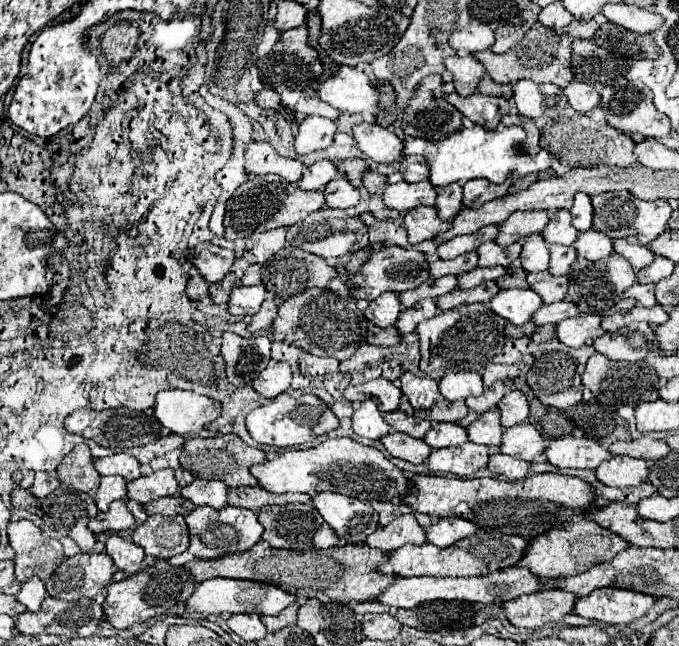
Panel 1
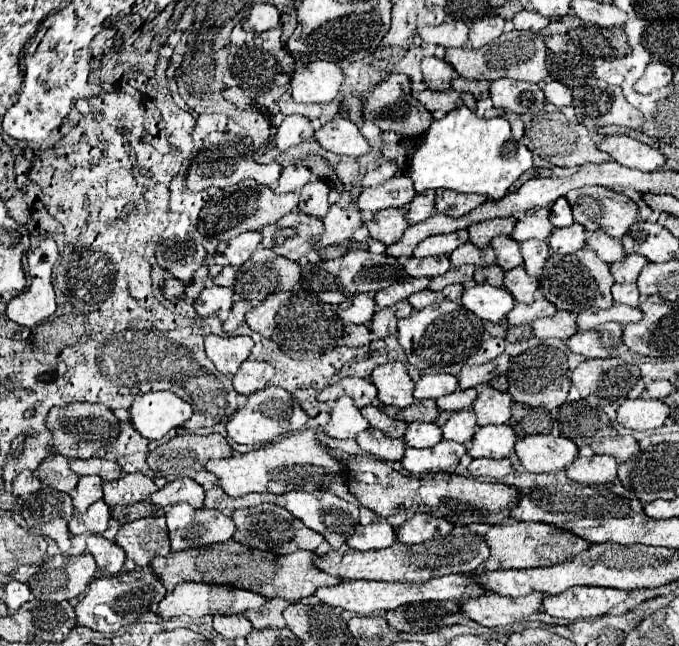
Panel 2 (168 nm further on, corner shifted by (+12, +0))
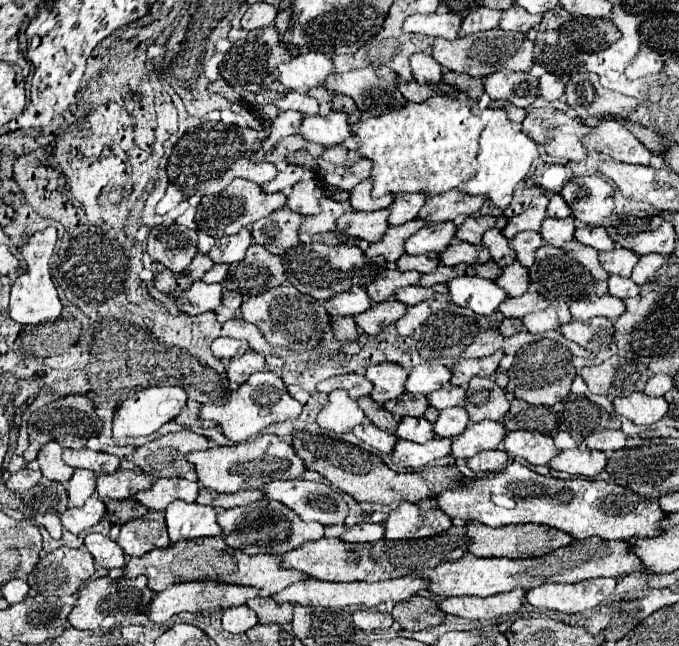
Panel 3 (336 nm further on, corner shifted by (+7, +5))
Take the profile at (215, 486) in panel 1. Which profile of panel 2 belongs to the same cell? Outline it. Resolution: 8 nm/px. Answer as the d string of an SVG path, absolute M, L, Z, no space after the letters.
M178 478L174 482L168 482L158 492L154 492L150 496L150 502L160 508L168 508L176 502L186 502L192 508L202 508L204 506L204 490L192 478Z

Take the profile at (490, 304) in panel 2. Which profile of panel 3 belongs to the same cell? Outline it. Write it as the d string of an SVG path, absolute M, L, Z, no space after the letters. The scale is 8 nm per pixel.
M463 275L449 281L449 293L453 303L469 307L477 315L493 315L497 307L505 301L505 297L509 297L507 291L499 287L495 281L477 275L475 277Z

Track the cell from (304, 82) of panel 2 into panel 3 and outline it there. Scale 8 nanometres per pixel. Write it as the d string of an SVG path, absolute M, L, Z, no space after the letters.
M301 53L289 63L279 65L279 81L299 93L321 87L329 75L333 75L333 61L323 53Z

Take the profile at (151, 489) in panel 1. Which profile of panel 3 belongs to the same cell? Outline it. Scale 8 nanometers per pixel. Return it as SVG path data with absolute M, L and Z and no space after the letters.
M117 471L113 475L99 475L97 477L97 493L111 499L129 499L135 497L135 493L149 489L153 485L153 479L145 473L137 471Z

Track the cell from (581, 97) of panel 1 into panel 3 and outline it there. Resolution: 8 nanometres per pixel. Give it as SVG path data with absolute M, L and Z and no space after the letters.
M545 73L541 79L539 79L539 89L541 89L541 95L547 99L547 101L555 101L555 99L561 99L563 93L565 93L565 83L559 75L553 75L553 73Z

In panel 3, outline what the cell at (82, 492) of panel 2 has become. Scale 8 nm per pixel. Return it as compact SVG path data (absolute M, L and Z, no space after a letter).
M75 469L73 479L67 485L69 505L81 507L95 493L95 481L97 481L97 475L93 471L89 471L89 469Z

